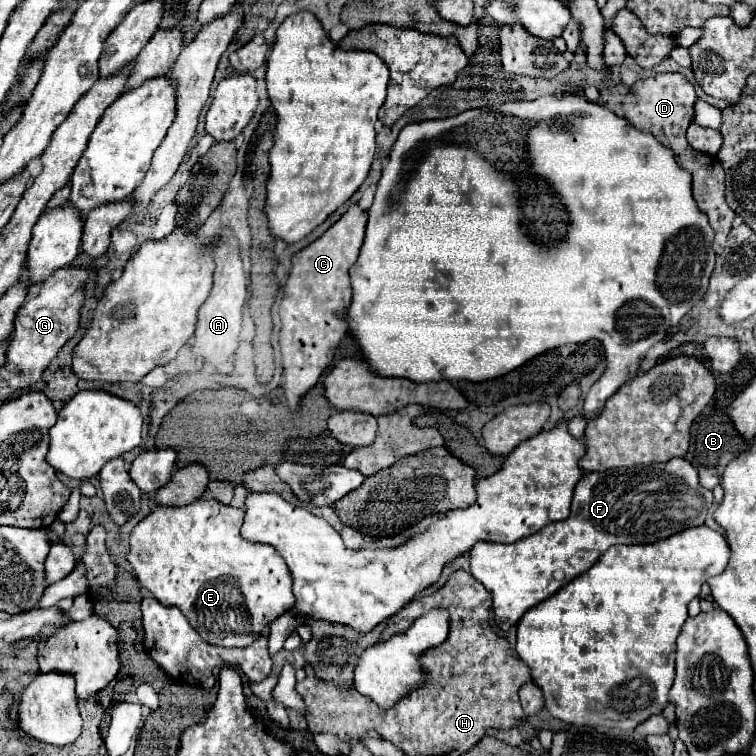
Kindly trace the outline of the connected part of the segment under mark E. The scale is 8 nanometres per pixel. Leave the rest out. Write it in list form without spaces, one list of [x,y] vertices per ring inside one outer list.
[[[196,500],[186,506],[156,506],[130,534],[128,562],[140,584],[154,594],[162,604],[172,604],[182,610],[188,622],[198,630],[202,640],[214,646],[242,648],[258,634],[268,632],[268,624],[294,606],[292,578],[286,562],[270,544],[250,542],[242,538],[240,528],[244,510],[226,506],[218,500]]]

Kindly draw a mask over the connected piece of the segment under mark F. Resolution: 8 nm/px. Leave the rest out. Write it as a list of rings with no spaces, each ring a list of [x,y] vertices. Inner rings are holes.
[[[672,458],[670,462],[654,462],[646,466],[632,466],[626,468],[624,474],[620,474],[620,470],[604,474],[588,472],[576,484],[572,512],[566,520],[548,524],[540,532],[522,538],[514,544],[476,542],[470,550],[470,572],[492,594],[496,624],[502,630],[508,630],[524,616],[526,610],[544,602],[572,578],[586,572],[608,548],[618,544],[650,544],[670,538],[672,534],[682,532],[686,528],[702,526],[712,502],[712,492],[698,484],[698,470],[684,458]]]

